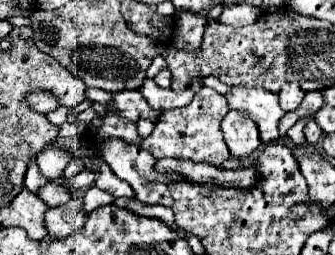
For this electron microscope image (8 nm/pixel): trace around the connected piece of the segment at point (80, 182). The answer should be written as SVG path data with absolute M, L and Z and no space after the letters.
M84 169L75 177L68 179L68 187L74 187L76 189L85 189L94 185L95 174L90 170Z

